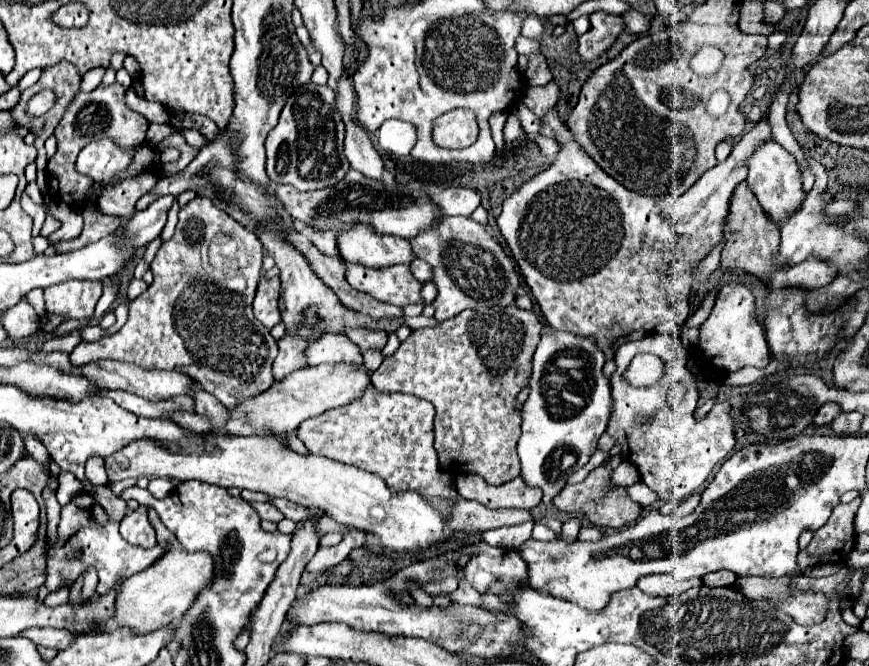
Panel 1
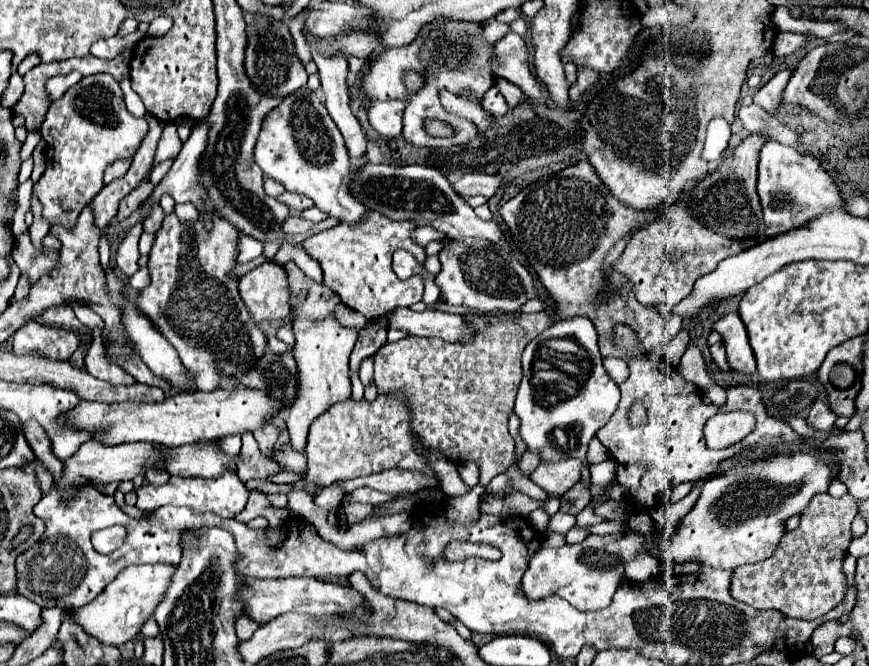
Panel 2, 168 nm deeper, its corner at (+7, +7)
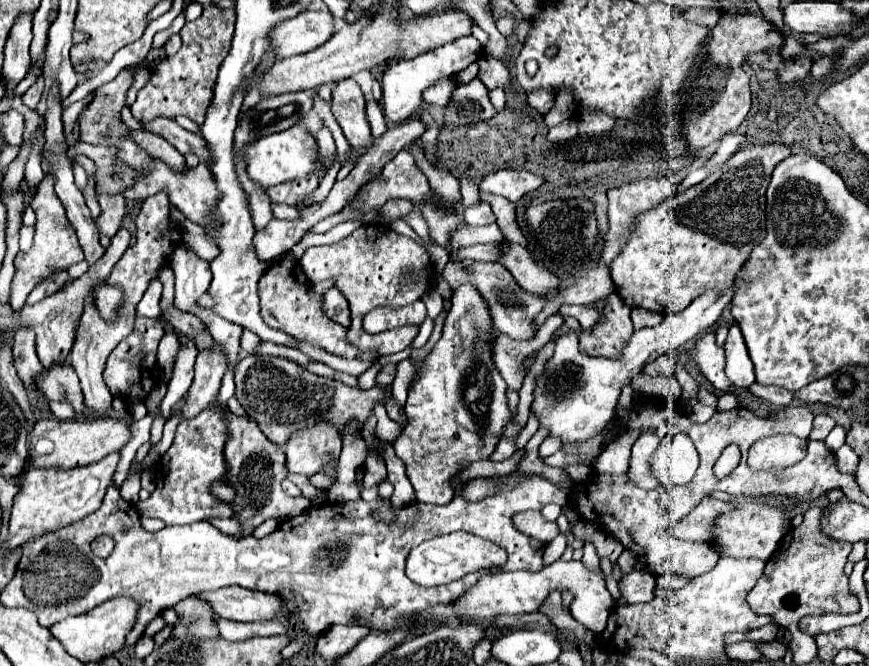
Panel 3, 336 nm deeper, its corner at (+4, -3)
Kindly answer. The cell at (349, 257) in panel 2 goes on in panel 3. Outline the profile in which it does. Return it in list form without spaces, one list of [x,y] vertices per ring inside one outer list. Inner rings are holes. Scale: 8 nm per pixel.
[[[362,225],[362,228],[354,230],[340,242],[334,242],[330,246],[312,246],[306,250],[306,254],[300,260],[300,266],[304,268],[306,276],[316,284],[322,280],[328,280],[328,276],[334,278],[334,286],[346,296],[350,304],[350,318],[352,324],[348,328],[348,340],[356,344],[360,350],[376,350],[378,356],[394,354],[404,350],[418,334],[416,326],[408,328],[396,328],[380,334],[368,334],[362,328],[362,318],[378,306],[392,306],[392,308],[404,308],[414,304],[422,298],[424,286],[420,282],[414,284],[402,284],[404,270],[420,270],[424,272],[430,264],[430,256],[424,246],[414,242],[412,238],[406,238],[393,230],[386,230],[380,225]]]

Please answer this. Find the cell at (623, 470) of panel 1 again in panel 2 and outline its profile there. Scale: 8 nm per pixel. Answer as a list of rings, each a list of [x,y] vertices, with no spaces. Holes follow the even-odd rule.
[[[605,460],[605,462],[599,462],[599,464],[591,464],[589,466],[589,472],[591,472],[591,482],[593,484],[605,486],[605,484],[609,484],[615,478],[617,464],[613,460]]]

